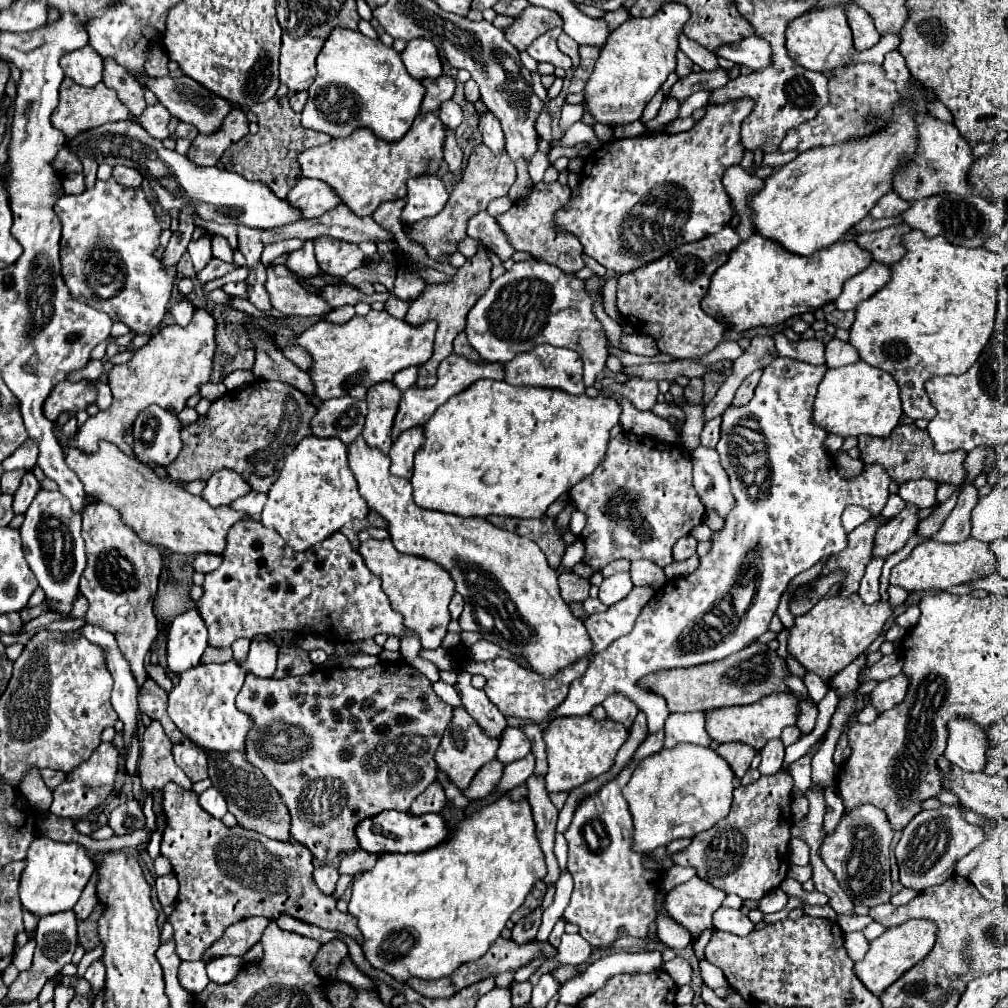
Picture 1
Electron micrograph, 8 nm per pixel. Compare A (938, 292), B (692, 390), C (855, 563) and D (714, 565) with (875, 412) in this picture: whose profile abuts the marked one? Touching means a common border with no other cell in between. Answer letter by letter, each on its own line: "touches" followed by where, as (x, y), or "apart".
A: touches (892, 375)
B: apart
C: apart
D: touches (813, 406)

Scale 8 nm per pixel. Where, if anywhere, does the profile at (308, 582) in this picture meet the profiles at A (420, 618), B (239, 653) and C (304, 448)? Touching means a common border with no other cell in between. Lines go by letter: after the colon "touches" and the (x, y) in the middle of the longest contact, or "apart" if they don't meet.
A: touches (382, 589)
B: touches (240, 638)
C: touches (289, 543)

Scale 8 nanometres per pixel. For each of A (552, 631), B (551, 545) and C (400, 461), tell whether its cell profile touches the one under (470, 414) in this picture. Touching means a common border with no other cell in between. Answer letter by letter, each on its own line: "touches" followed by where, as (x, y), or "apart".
A: touches (438, 510)
B: touches (527, 518)
C: touches (417, 451)

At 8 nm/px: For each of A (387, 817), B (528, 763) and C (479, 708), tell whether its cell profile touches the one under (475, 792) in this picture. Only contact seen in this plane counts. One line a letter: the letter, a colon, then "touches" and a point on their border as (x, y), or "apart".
A: apart
B: touches (500, 778)
C: apart

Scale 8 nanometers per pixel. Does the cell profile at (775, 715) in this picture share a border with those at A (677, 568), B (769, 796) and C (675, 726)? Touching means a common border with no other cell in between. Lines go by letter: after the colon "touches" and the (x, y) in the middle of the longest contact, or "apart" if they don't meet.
A: apart
B: apart
C: touches (706, 730)

